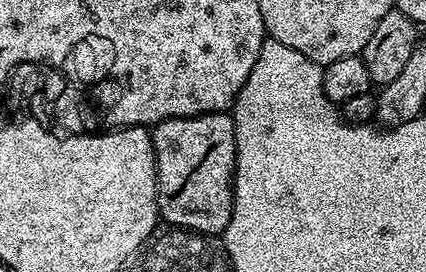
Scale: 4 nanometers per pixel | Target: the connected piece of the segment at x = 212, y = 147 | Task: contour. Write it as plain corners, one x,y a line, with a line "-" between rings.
227,111
154,124
155,184
164,224
218,236
229,225
235,177
235,121

